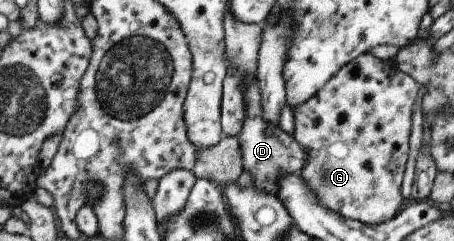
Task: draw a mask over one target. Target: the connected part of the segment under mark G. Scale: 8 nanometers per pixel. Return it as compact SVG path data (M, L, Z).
M367 52L340 67L315 95L293 110L291 137L308 155L307 165L298 175L322 207L344 219L367 225L385 223L399 213L405 204L400 186L409 150L410 117L418 89L418 83L396 69L392 60L381 61Z

